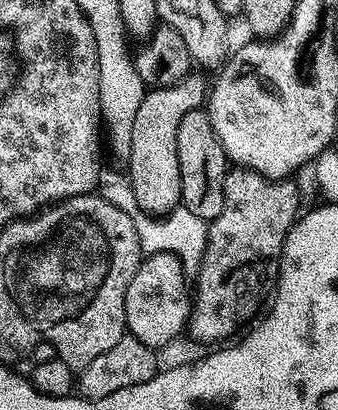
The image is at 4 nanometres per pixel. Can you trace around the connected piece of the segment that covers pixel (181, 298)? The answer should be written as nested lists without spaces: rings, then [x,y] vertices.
[[[154,252],[142,259],[131,278],[125,295],[125,327],[148,348],[161,350],[177,335],[184,333],[191,307],[191,288],[185,285],[185,268],[173,252]]]

